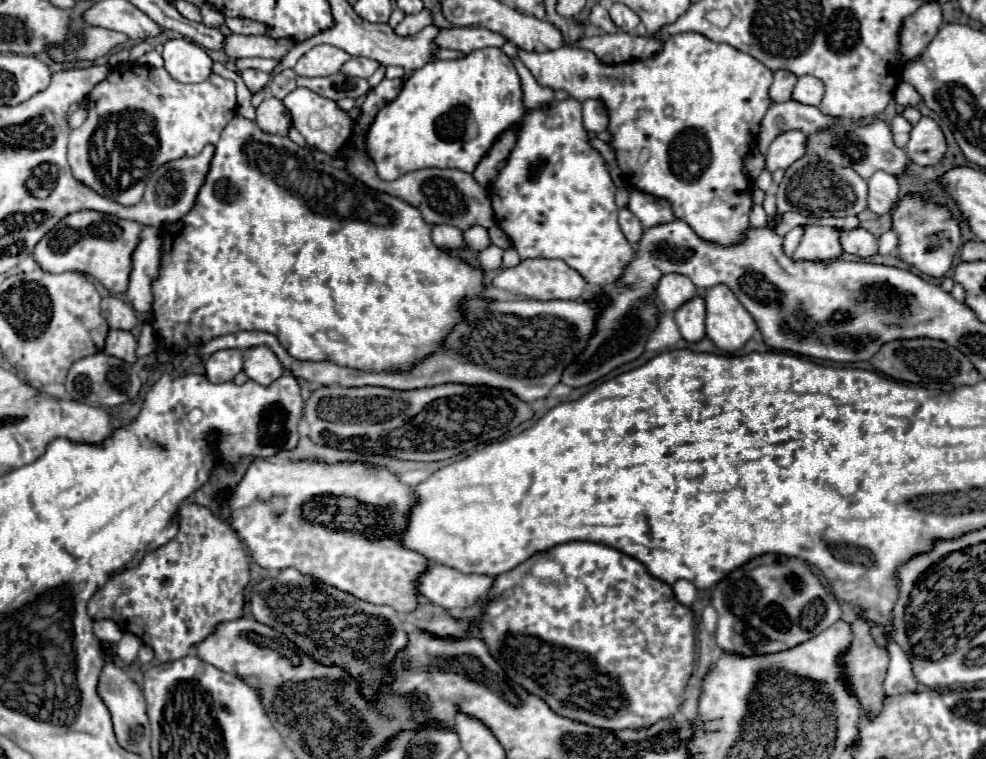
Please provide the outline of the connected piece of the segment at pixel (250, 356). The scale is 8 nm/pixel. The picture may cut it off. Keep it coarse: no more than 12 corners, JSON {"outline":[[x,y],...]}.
{"outline":[[270,347],[244,351],[244,373],[270,385],[284,369]]}

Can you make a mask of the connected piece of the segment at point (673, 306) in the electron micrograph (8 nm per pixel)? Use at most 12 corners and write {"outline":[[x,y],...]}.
{"outline":[[684,275],[660,279],[656,293],[668,311],[676,311],[700,291]]}

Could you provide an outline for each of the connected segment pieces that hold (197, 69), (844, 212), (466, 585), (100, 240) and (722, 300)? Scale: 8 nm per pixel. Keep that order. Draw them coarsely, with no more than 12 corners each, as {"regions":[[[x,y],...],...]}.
{"regions":[[[170,39],[164,69],[180,83],[202,83],[212,59],[192,41]],[[818,155],[794,161],[776,189],[780,213],[848,217],[868,185]],[[428,563],[416,591],[444,609],[486,601],[494,577]],[[98,211],[64,217],[34,247],[48,273],[128,289],[142,225]],[[726,285],[704,293],[708,339],[740,351],[758,329]]]}

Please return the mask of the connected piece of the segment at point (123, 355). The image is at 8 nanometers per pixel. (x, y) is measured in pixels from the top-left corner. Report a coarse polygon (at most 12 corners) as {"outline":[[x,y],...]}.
{"outline":[[110,331],[102,351],[134,365],[138,341],[130,331]]}

